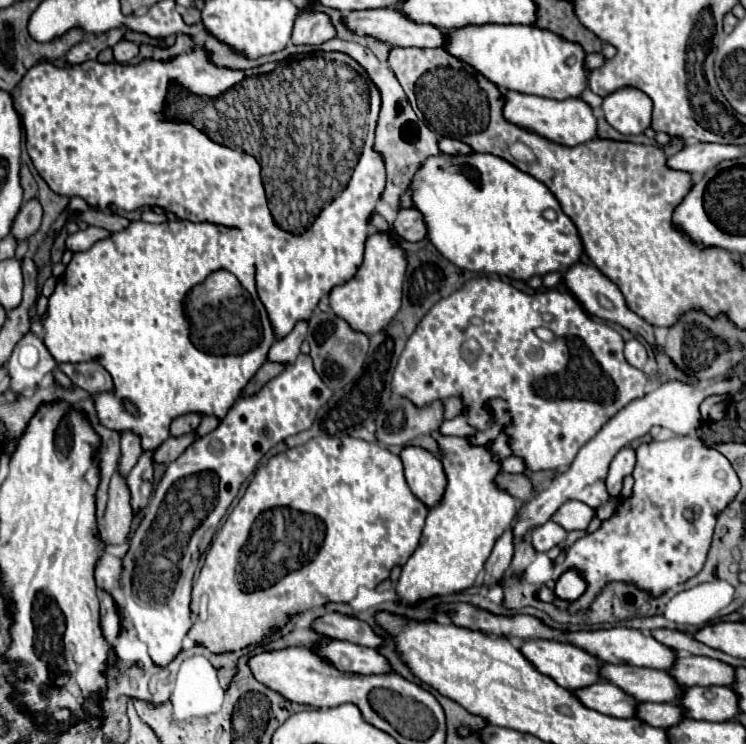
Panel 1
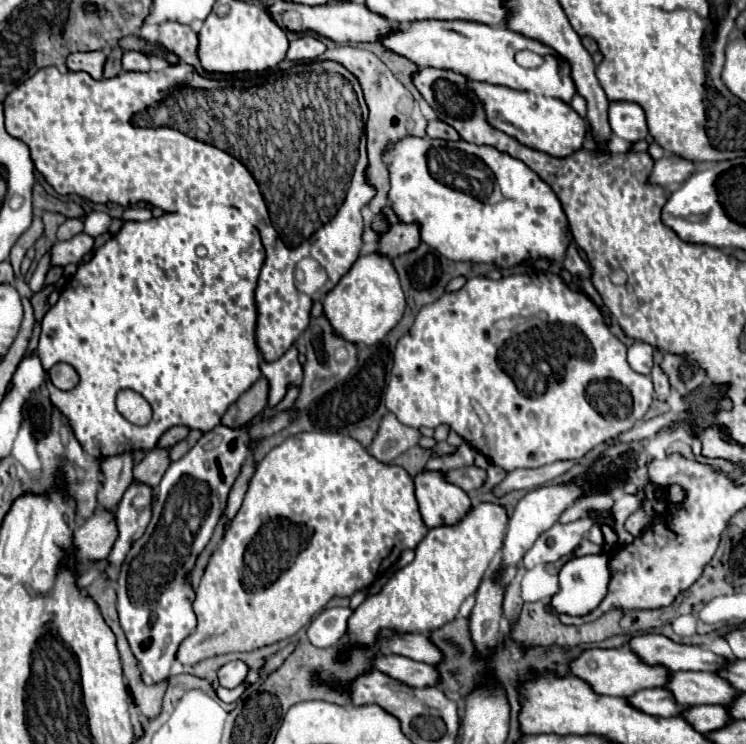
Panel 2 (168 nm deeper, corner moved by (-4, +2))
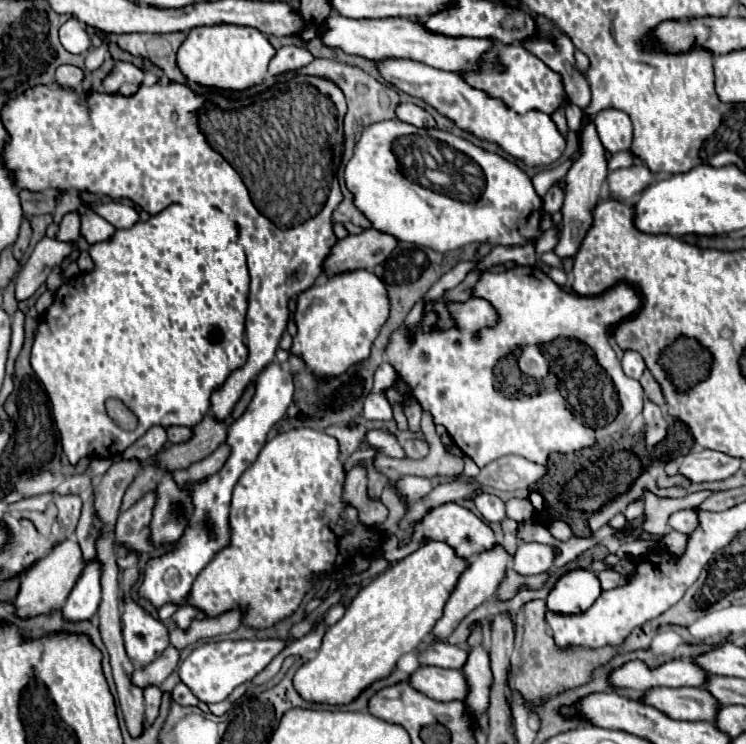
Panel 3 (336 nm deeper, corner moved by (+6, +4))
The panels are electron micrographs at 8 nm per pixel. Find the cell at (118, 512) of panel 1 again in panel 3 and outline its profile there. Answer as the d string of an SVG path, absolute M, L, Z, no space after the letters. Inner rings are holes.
M68 539L62 545L50 549L50 553L42 561L38 561L38 565L34 565L34 569L28 569L24 581L20 583L20 591L18 591L16 599L12 601L16 617L30 619L36 615L50 615L50 613L58 611L64 605L72 587L76 585L82 569L84 569L84 561L82 561L78 543Z

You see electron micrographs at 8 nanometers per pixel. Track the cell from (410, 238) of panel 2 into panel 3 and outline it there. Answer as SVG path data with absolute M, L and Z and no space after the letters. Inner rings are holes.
M366 229L360 235L348 235L340 239L330 255L324 261L324 275L338 275L356 269L372 271L378 263L382 263L394 251L396 239L378 233L376 229Z

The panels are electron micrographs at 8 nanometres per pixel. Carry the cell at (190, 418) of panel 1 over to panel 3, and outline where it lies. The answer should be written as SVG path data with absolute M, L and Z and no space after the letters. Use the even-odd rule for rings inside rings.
M150 427L138 441L134 441L134 445L130 445L122 453L122 459L126 459L126 461L132 461L132 459L146 461L146 459L154 457L154 453L160 453L164 443L166 443L164 427Z

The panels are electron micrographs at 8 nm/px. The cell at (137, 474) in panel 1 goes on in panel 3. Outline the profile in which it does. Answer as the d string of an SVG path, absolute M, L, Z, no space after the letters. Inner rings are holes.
M90 561L90 565L84 567L76 587L72 589L62 607L64 621L68 623L90 621L98 611L98 597L100 597L98 561Z

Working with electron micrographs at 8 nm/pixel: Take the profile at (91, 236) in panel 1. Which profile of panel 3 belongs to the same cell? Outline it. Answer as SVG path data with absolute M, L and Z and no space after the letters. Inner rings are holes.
M44 237L32 251L30 259L26 261L24 269L16 277L16 301L30 299L42 283L46 283L46 277L50 271L60 265L72 251L72 243L64 243L58 239Z

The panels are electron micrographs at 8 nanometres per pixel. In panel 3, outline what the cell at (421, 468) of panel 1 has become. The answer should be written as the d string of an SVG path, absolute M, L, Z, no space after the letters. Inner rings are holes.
M446 503L446 505L440 505L436 509L432 509L416 527L414 527L414 537L412 541L406 545L406 547L400 547L397 537L395 535L387 536L383 539L382 549L383 557L390 563L394 561L400 561L404 559L406 555L414 553L420 545L420 541L424 539L434 539L434 541L442 541L442 543L448 543L454 553L462 559L470 559L472 555L478 555L478 553L484 553L488 549L494 549L498 545L498 539L494 537L494 531L484 523L480 521L472 511L460 507L458 503Z

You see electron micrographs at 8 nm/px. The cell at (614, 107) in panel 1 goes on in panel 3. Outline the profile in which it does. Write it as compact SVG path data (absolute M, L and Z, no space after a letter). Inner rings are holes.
M604 109L594 119L598 137L608 153L626 151L632 145L632 121L626 113L618 109Z

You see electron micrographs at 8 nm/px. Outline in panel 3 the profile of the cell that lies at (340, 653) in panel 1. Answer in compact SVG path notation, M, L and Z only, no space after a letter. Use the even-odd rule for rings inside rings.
M422 665L414 671L410 685L436 701L464 701L470 691L462 671L428 665Z

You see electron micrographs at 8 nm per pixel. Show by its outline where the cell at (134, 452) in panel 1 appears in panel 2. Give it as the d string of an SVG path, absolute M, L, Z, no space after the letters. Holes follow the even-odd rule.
M130 451L106 457L102 461L104 483L98 493L98 501L102 507L114 509L120 503L126 487L132 483L132 471L134 471L134 459Z

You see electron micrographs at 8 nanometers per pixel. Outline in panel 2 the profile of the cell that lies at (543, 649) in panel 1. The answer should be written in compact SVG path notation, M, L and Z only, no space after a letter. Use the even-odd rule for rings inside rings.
M620 647L620 649L586 649L582 651L576 659L570 661L570 671L572 675L576 675L578 679L586 681L592 691L596 691L598 695L616 695L616 697L628 697L640 689L646 687L662 687L666 683L666 675L668 669L660 667L660 665L644 665L632 651Z

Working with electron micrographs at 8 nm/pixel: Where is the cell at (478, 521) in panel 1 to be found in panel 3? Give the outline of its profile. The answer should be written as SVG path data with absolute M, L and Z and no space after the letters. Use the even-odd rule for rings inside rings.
M428 541L412 555L388 567L368 587L360 589L360 593L346 609L344 617L326 631L318 655L306 661L296 671L294 689L300 693L300 697L318 705L348 705L356 701L360 693L368 689L372 683L386 679L394 671L402 655L414 653L420 647L420 643L426 641L430 629L434 627L434 621L442 617L442 605L446 603L446 597L450 597L450 589L454 589L454 581L458 581L458 573L462 573L466 565L468 565L466 559L460 559L446 543Z

